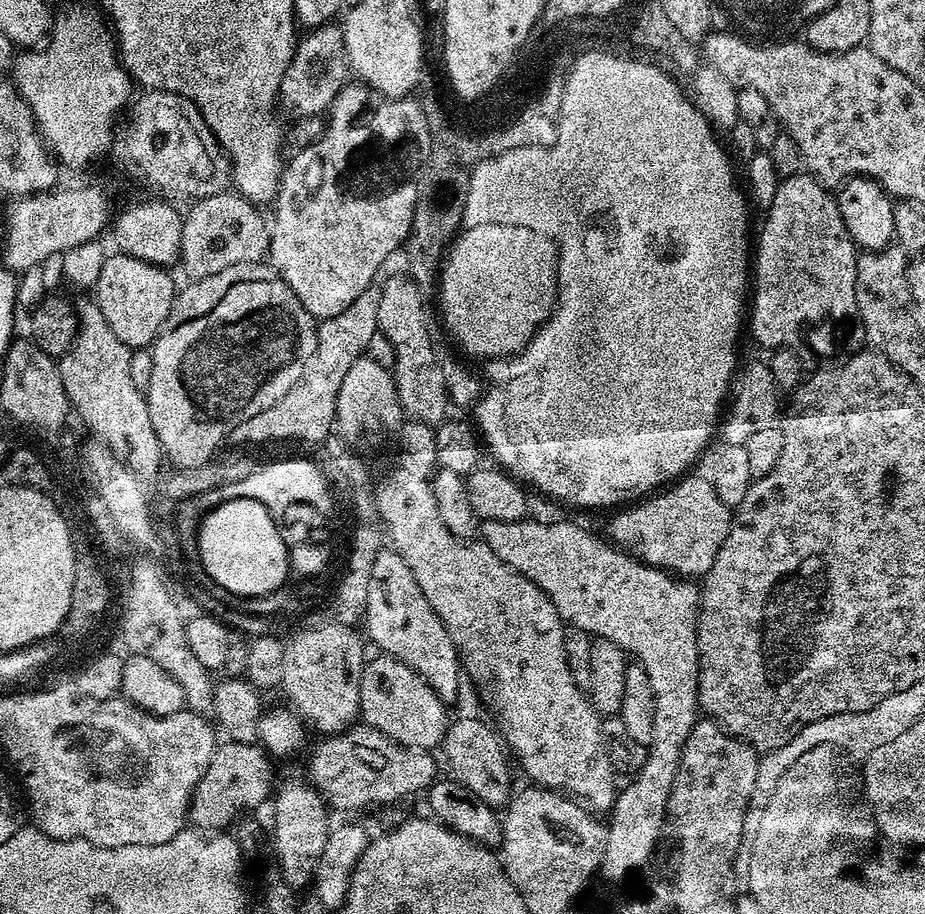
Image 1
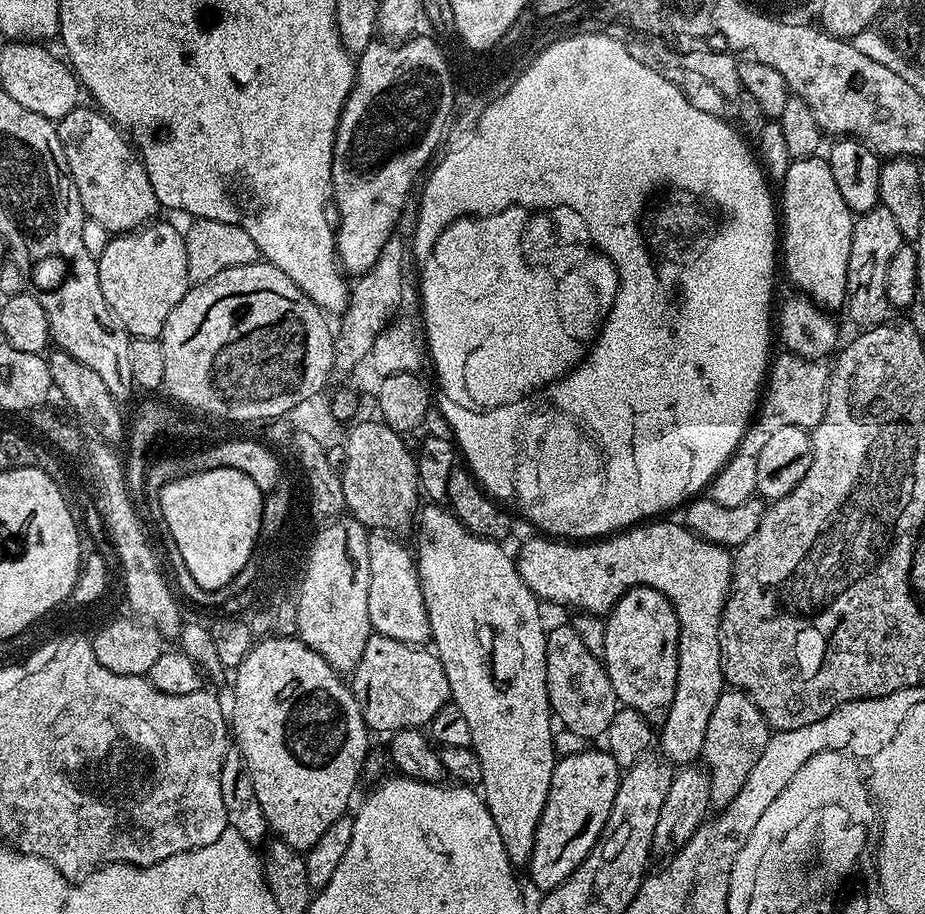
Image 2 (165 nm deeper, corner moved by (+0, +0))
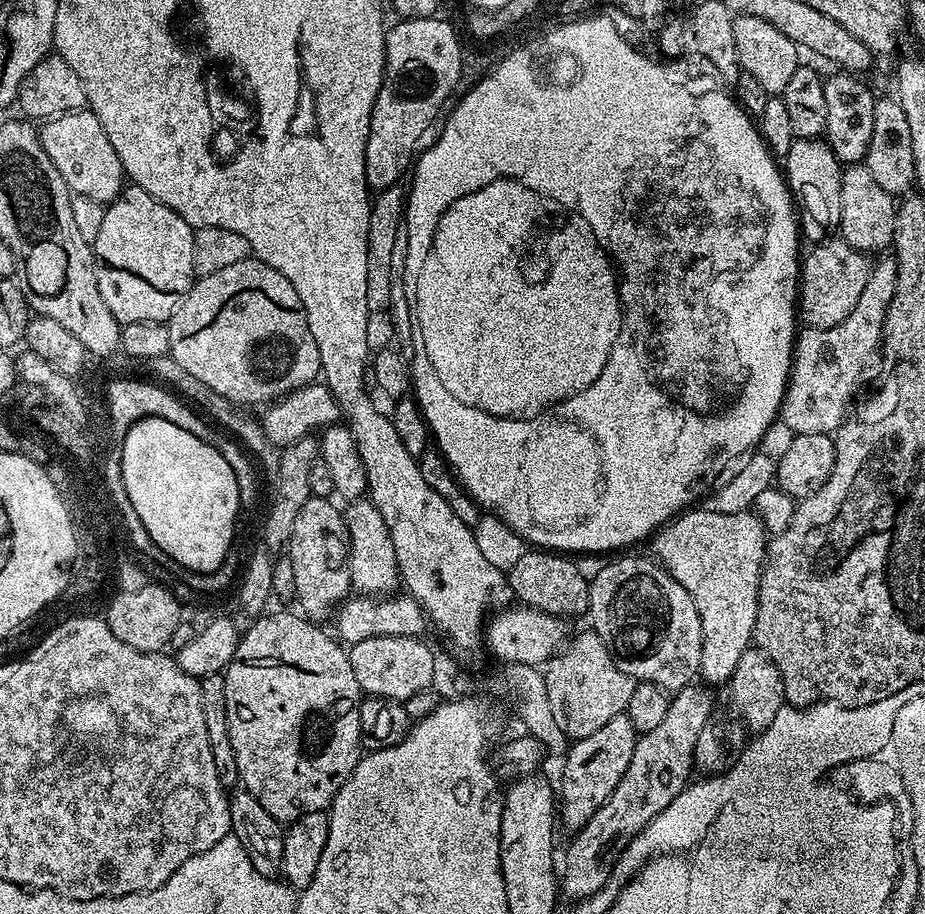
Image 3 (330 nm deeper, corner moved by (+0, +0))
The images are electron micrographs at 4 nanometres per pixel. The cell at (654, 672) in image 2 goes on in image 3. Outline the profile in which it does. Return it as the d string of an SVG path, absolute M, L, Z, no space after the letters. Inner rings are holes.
M624 556L621 560L612 560L600 573L595 577L591 577L588 585L588 593L590 594L590 602L588 603L587 615L592 616L591 631L598 634L598 638L602 638L602 642L608 644L608 648L612 651L612 655L616 658L616 665L624 671L625 674L631 676L637 682L645 684L657 684L664 689L665 693L675 694L681 692L683 688L689 687L693 683L692 679L700 676L700 663L702 662L702 618L698 618L698 606L694 606L694 598L690 598L690 594L686 594L686 590L682 590L682 586L674 577L671 576L666 569L660 567L655 559L647 560L644 556Z

